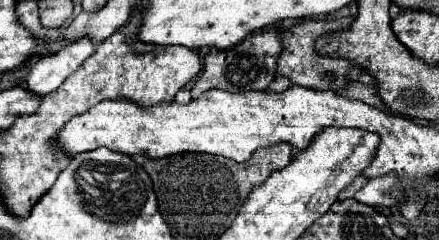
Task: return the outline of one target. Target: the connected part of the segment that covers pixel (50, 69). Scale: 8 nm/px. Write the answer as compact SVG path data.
M79 38L75 42L69 42L57 54L35 62L29 76L25 78L25 86L39 96L57 90L83 64L83 60L95 52L95 48L97 44L93 38Z

